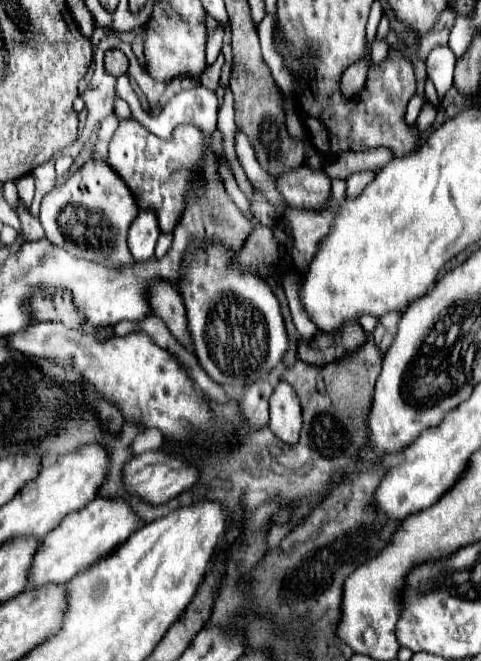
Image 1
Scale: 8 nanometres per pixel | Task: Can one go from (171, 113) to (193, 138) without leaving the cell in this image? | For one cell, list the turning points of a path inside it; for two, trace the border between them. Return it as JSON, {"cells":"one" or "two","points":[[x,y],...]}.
{"cells":"two","points":[[152,133],[156,137],[170,140],[172,133],[183,124],[193,125],[195,128],[201,129],[207,136],[213,135],[215,130],[217,130]]}

